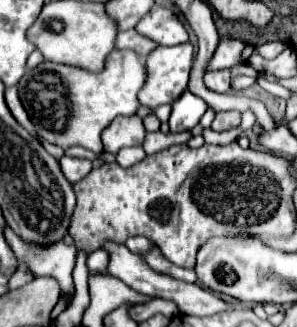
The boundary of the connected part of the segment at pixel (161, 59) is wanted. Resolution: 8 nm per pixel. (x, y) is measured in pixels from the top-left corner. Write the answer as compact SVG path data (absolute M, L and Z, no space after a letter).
M190 42L176 46L158 46L148 58L148 80L138 94L142 106L158 108L172 104L188 86L194 62L194 46Z

